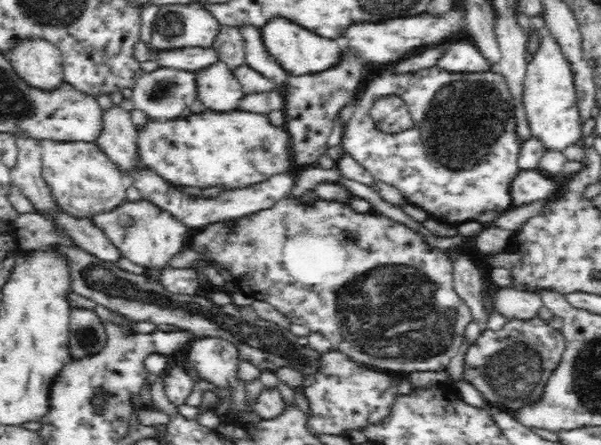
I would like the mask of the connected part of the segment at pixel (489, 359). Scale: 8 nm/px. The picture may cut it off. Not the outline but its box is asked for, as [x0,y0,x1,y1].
[464,316,565,411]

